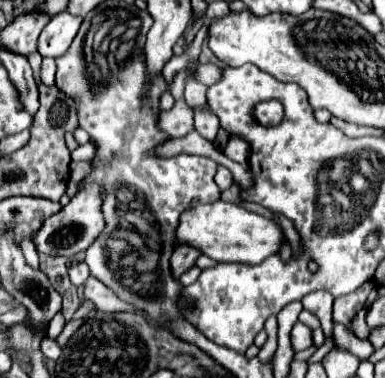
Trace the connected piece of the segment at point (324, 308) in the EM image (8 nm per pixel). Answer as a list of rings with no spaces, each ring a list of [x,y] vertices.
[[[317,290],[307,294],[303,300],[303,308],[315,312],[321,320],[321,328],[325,332],[325,336],[329,336],[333,332],[333,322],[331,322],[331,306],[333,306],[333,296],[327,290]]]

